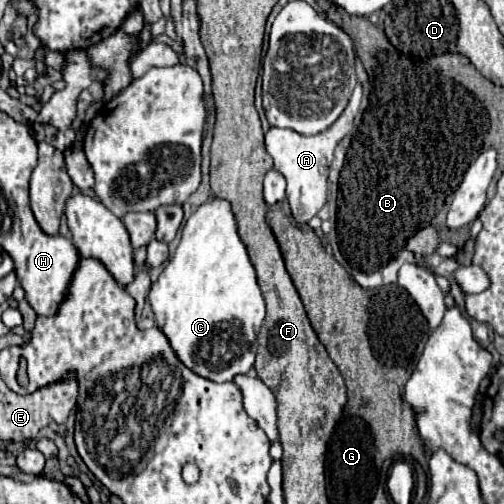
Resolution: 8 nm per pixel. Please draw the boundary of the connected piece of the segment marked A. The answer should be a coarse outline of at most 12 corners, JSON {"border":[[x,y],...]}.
{"border":[[355,87],[341,117],[305,137],[271,127],[265,145],[287,179],[293,219],[325,205],[337,143],[359,109]]}

